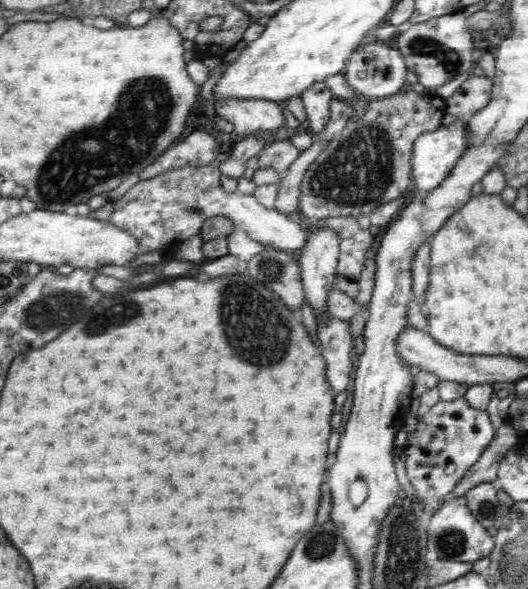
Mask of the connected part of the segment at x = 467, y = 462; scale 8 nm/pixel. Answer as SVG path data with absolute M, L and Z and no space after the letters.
M464 397L452 401L440 400L419 420L416 430L403 445L406 472L425 518L432 517L454 492L470 467L480 459L484 449L494 439L495 431L487 411L472 407Z

